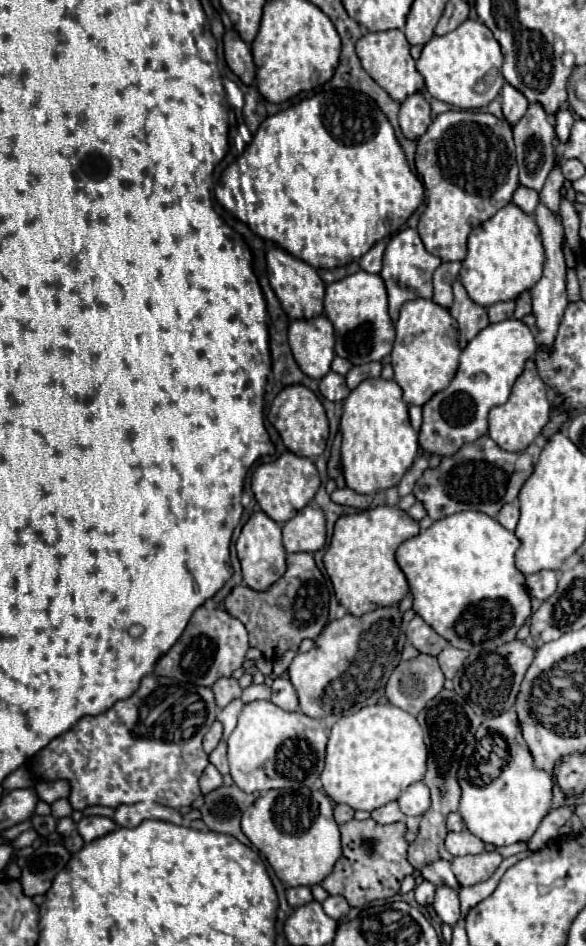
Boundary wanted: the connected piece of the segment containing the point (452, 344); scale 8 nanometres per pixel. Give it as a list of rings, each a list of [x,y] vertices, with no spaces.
[[[413,299],[403,303],[397,319],[397,337],[391,351],[395,381],[403,389],[407,405],[423,405],[431,395],[443,391],[459,365],[459,329],[449,311],[431,299]]]

